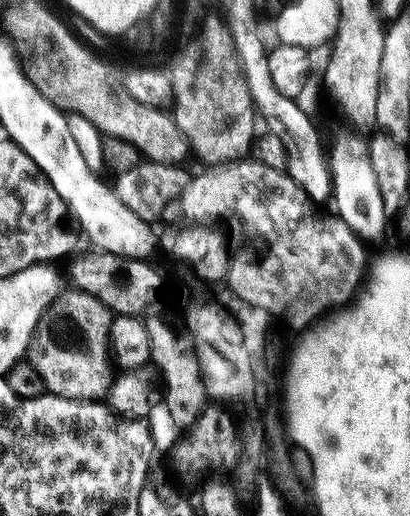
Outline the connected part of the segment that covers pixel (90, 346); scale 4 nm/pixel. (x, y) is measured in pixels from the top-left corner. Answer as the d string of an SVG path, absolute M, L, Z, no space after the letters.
M89 294L87 299L70 299L74 303L74 311L78 311L78 319L90 319L90 335L82 339L66 339L66 329L49 331L46 325L39 326L34 335L28 352L28 361L34 367L34 375L42 378L47 392L52 395L63 395L69 399L93 399L103 396L110 390L112 374L110 363L106 360L108 336L112 312L101 303L102 299Z

